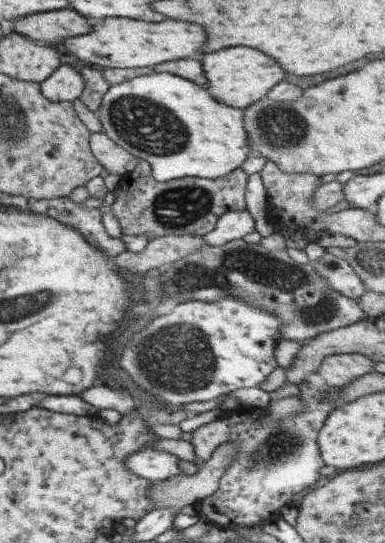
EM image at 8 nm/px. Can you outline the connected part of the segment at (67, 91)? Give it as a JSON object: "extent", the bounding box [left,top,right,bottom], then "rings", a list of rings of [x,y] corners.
{"extent":[39,64,84,101],"rings":[[[63,64],[55,69],[47,79],[39,82],[39,91],[45,99],[57,101],[73,101],[83,91],[84,81],[79,71]]]}

